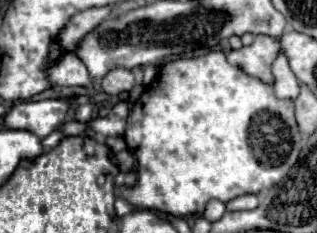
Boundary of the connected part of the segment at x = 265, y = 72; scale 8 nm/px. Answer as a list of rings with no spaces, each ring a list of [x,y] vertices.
[[[256,36],[250,46],[242,46],[240,50],[228,52],[228,62],[232,66],[242,68],[246,74],[260,78],[262,82],[274,84],[272,76],[272,62],[280,54],[280,42],[272,36]]]

